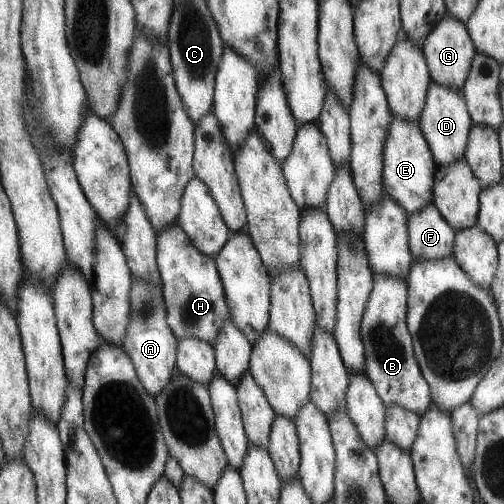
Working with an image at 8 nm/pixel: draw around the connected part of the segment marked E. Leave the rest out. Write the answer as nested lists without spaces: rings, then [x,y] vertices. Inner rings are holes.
[[[392,116],[381,152],[381,187],[383,194],[389,196],[407,214],[411,214],[431,203],[436,163],[432,158],[424,135],[417,121]]]

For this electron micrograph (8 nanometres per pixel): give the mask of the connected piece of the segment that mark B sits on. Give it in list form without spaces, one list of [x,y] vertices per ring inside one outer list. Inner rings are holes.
[[[372,272],[372,288],[368,293],[361,319],[359,339],[363,346],[363,371],[385,405],[397,404],[415,415],[421,415],[431,404],[429,386],[415,359],[412,341],[406,328],[406,281],[400,275]]]

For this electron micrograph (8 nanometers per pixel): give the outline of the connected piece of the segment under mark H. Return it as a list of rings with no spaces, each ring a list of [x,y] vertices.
[[[168,223],[155,234],[155,267],[160,277],[160,286],[166,307],[166,322],[176,339],[184,337],[197,338],[212,346],[216,331],[229,317],[221,282],[218,278],[213,257],[198,252],[189,241],[187,234],[177,223]]]

